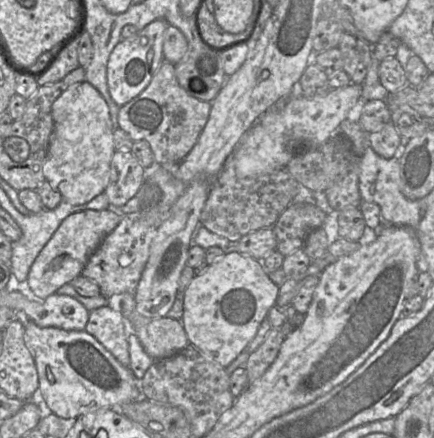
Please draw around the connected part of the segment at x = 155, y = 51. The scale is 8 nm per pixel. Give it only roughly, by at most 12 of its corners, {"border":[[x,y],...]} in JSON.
{"border":[[168,23],[122,39],[107,65],[109,93],[123,106],[164,60]]}

